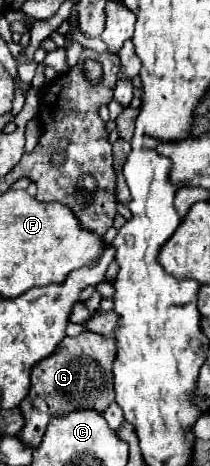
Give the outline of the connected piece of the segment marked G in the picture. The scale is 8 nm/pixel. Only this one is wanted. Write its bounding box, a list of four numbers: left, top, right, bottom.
[17,332,117,448]

